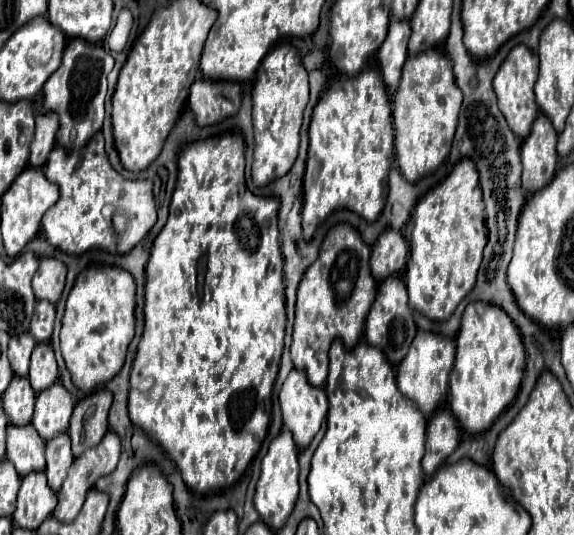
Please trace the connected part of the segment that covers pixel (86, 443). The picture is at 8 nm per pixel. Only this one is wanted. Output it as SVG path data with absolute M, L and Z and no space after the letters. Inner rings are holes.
M103 387L89 393L77 403L71 415L69 437L73 443L73 455L79 457L93 445L99 445L109 431L107 413L111 409L111 393Z

